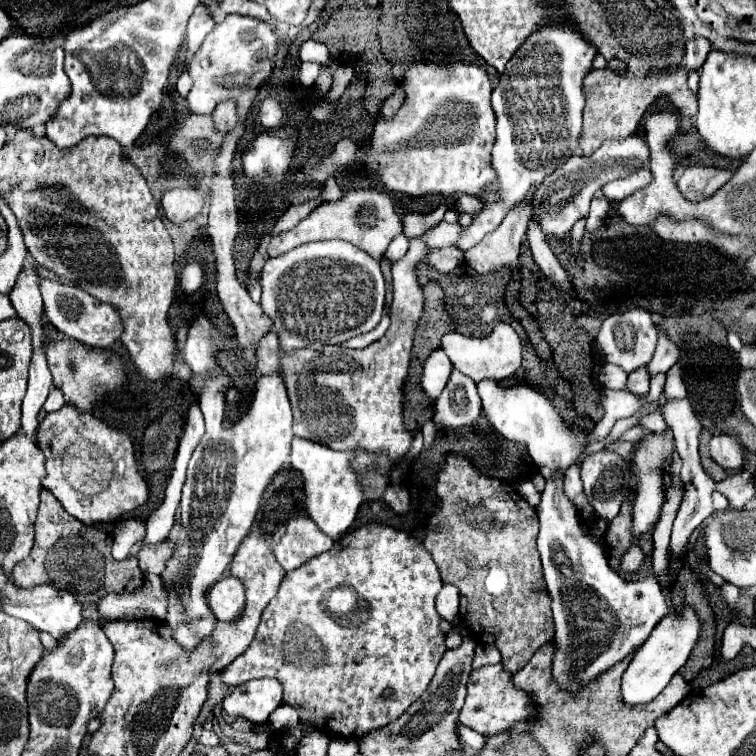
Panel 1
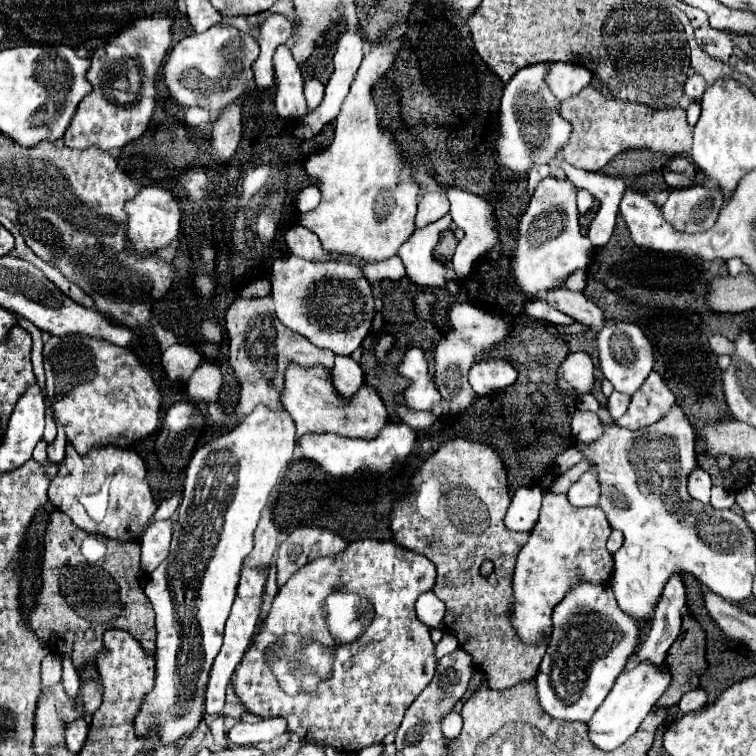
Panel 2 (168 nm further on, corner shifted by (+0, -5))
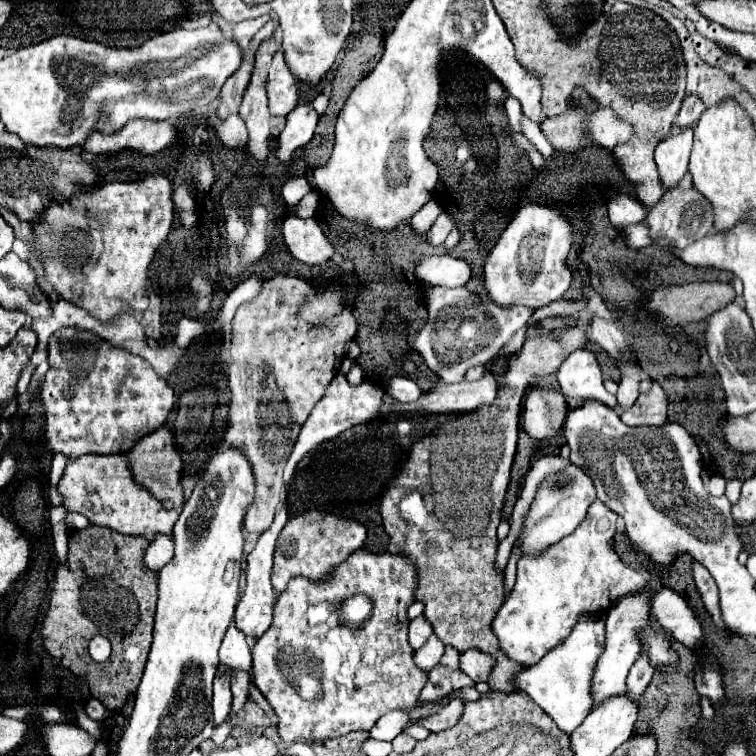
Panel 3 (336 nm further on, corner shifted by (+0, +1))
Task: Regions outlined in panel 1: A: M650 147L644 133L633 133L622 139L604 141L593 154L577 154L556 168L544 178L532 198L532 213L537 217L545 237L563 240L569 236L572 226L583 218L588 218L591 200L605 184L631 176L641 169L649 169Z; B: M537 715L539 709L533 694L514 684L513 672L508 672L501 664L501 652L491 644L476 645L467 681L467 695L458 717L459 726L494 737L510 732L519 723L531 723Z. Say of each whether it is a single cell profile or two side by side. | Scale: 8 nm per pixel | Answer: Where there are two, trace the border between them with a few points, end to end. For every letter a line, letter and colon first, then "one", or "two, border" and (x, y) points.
A: one
B: two, border (500, 663), (486, 664), (471, 670)

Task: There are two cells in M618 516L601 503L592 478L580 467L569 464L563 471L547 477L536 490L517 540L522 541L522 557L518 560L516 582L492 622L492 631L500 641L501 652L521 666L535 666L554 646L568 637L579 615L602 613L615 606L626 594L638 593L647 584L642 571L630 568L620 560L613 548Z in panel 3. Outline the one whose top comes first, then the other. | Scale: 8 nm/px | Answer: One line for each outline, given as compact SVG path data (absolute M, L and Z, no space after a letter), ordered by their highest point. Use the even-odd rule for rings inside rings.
M569 464L563 471L547 477L536 490L524 527L517 537L517 540L522 541L522 555L543 554L547 547L572 534L586 517L588 508L596 498L592 478L574 464Z
M596 498L572 534L547 547L543 554L523 554L518 560L515 585L492 622L501 652L513 662L535 666L568 637L579 615L602 613L624 595L638 593L646 587L646 575L642 577L642 571L625 565L613 548L616 519L616 513Z

